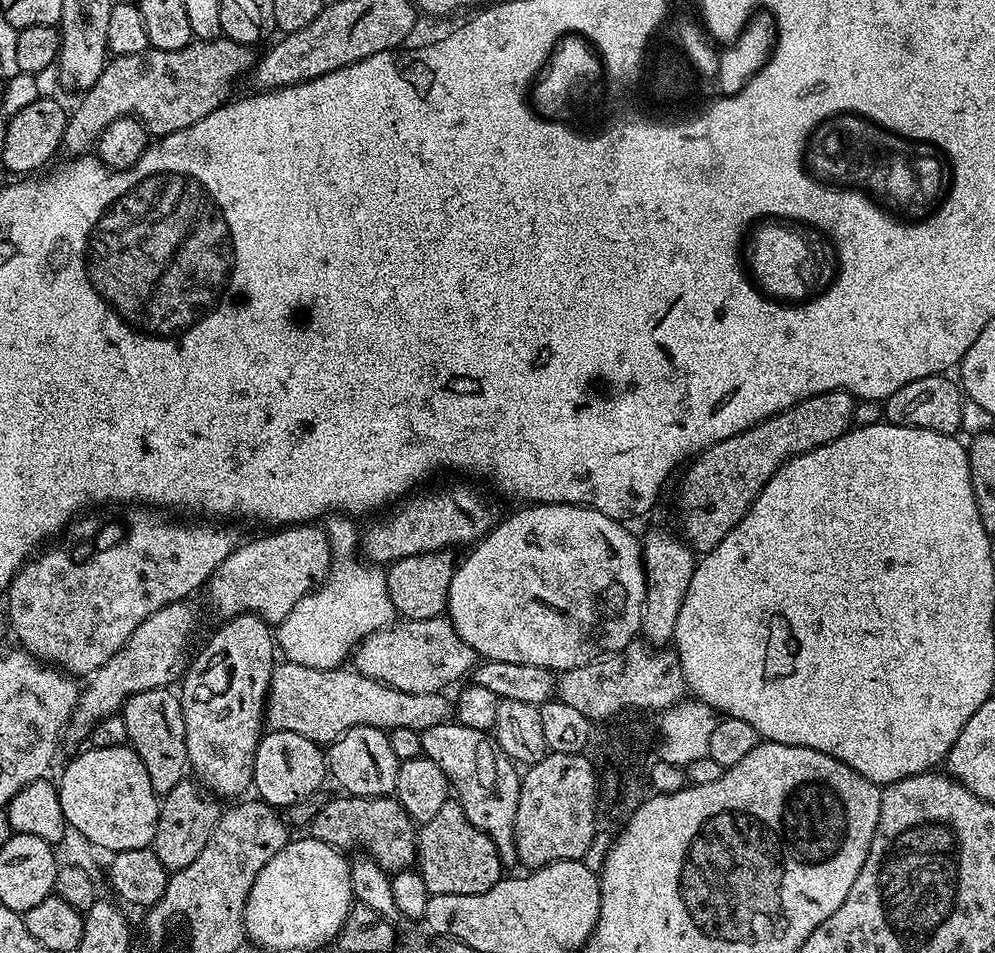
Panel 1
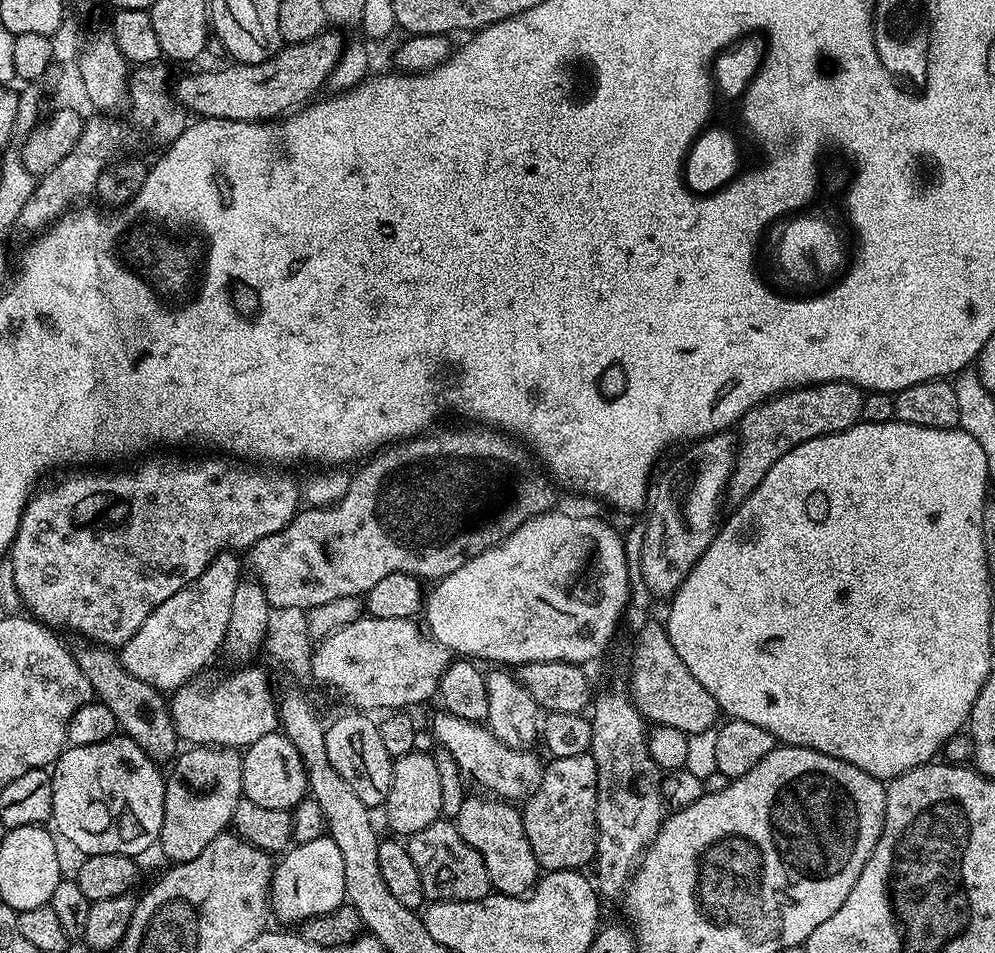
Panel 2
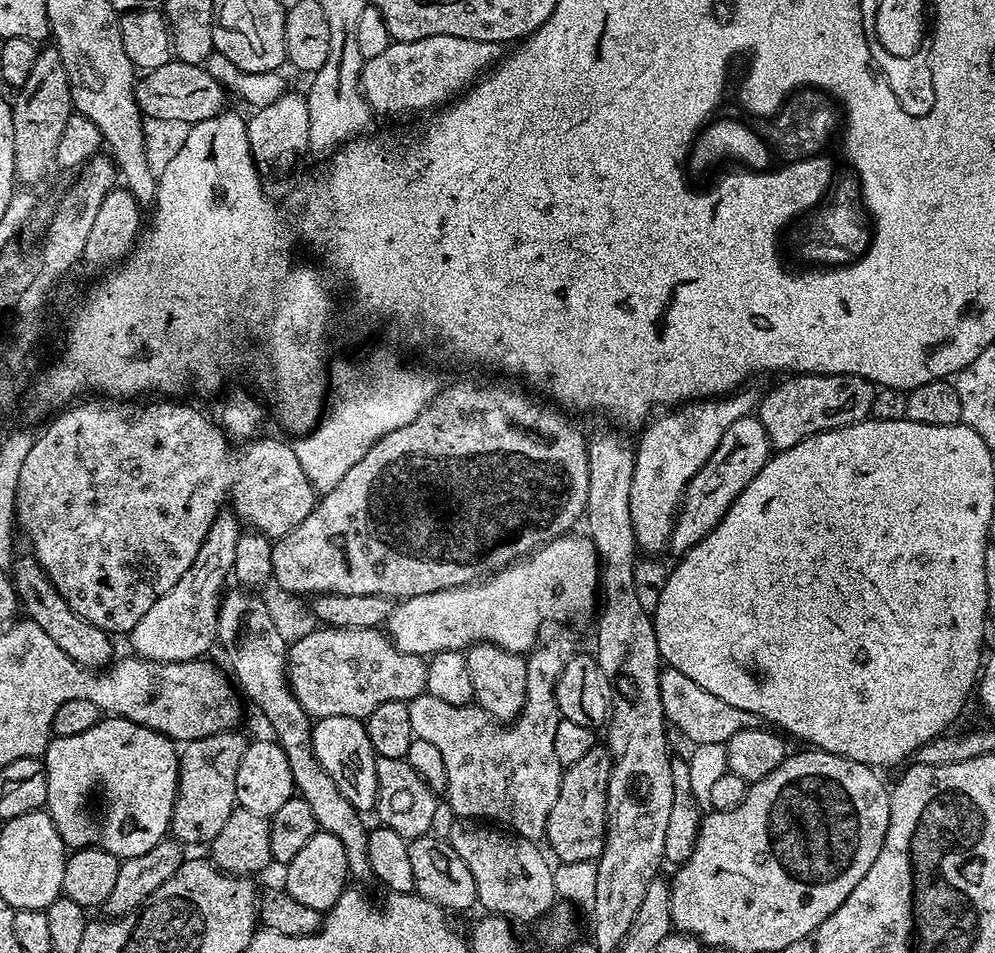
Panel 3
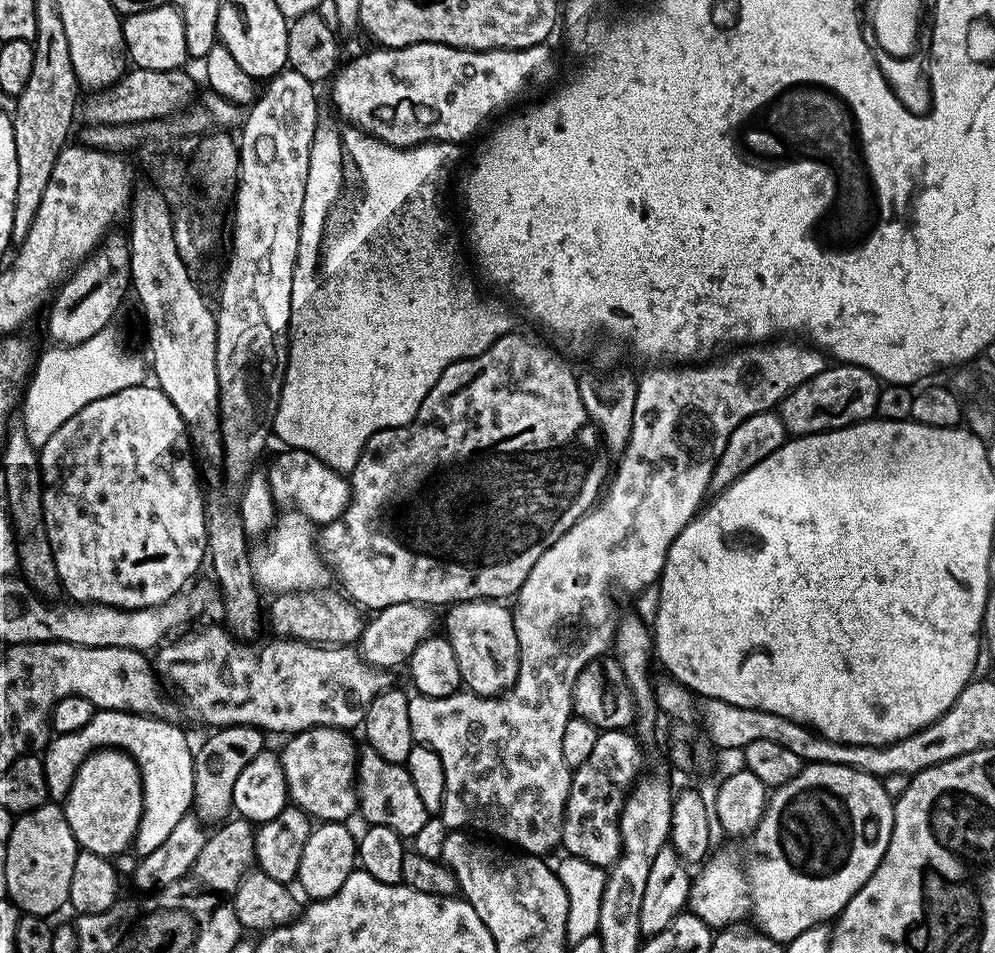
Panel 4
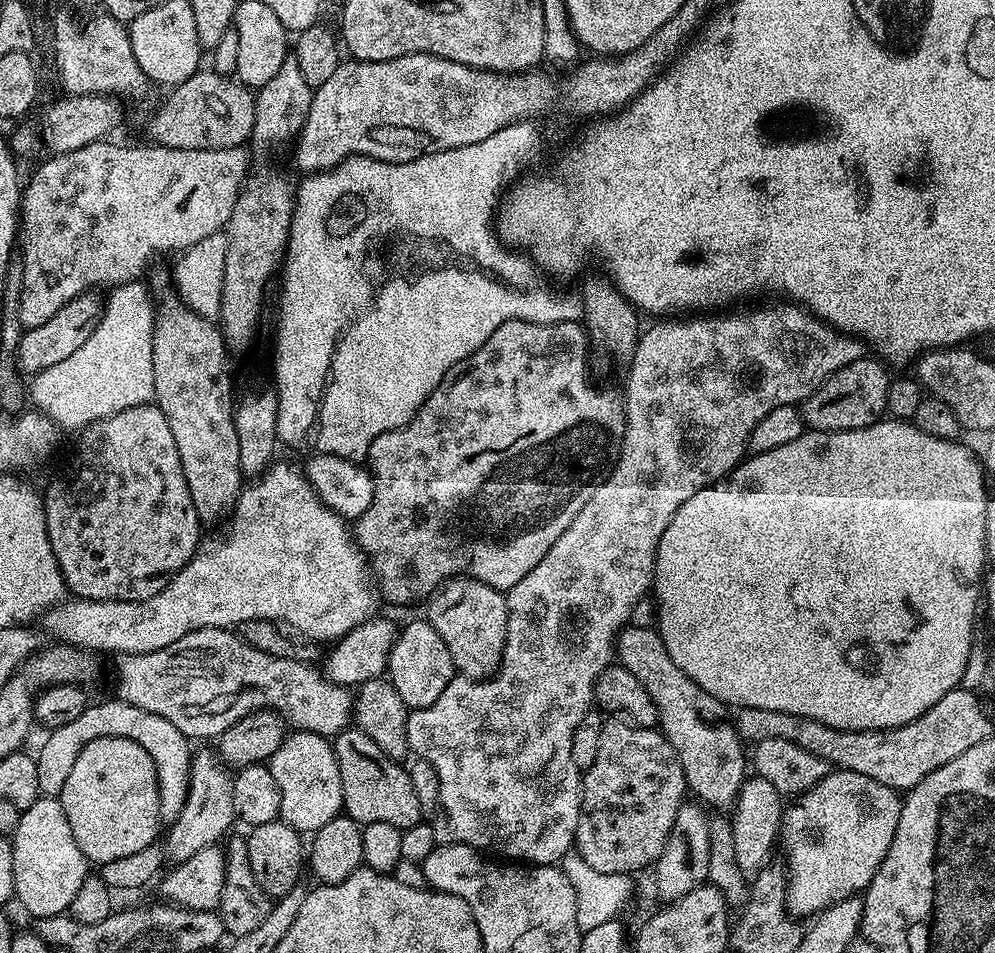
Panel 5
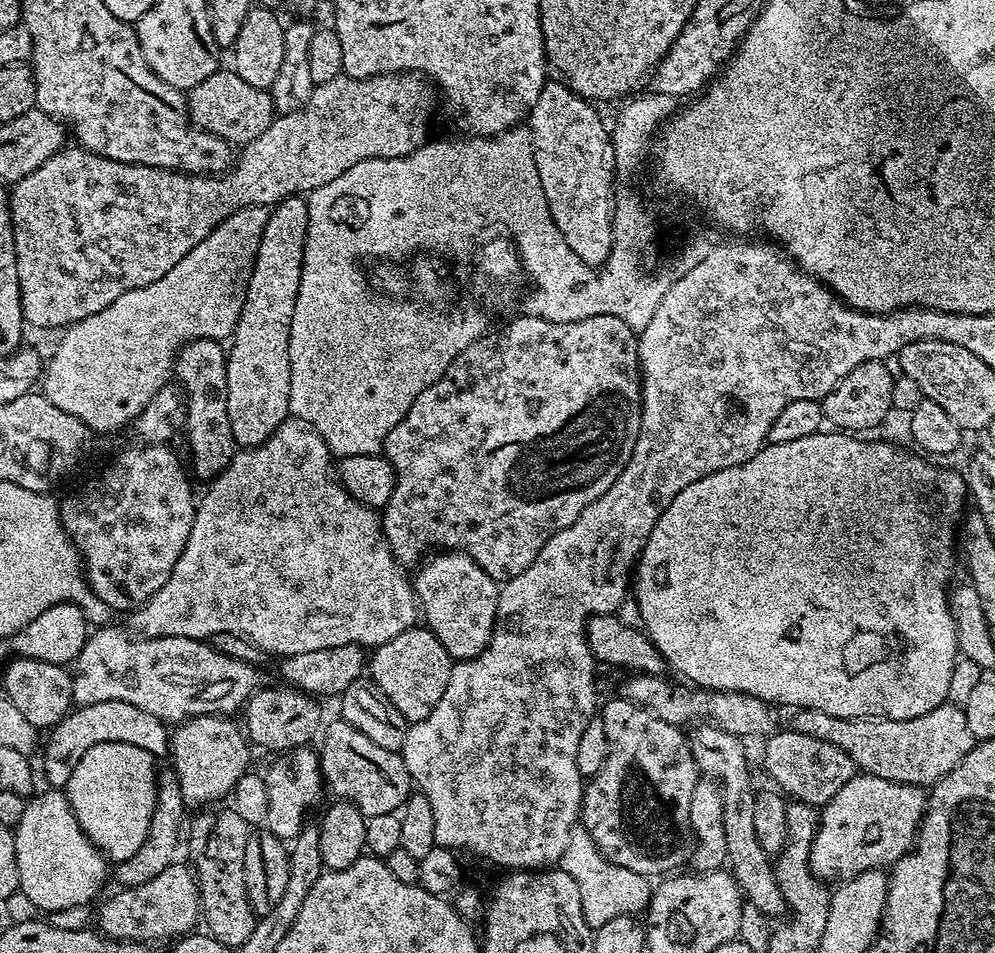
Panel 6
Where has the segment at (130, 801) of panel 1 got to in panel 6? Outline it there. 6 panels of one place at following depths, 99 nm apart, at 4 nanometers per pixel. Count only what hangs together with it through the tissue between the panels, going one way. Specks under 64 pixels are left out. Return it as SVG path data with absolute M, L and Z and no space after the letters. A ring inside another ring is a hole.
M94 702L73 707L61 724L47 733L48 745L44 748L44 776L51 787L64 790L74 771L74 766L86 750L95 743L124 742L148 750L155 758L169 755L170 728L165 721L130 706L130 702Z

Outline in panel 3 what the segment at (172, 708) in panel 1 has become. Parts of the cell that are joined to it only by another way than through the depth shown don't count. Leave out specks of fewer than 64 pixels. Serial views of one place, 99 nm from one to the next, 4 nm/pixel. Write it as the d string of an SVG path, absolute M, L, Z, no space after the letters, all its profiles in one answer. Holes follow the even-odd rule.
M27 555L22 558L17 557L12 570L13 584L16 586L16 593L23 611L24 608L27 611L25 612L27 617L42 630L46 630L50 638L53 638L54 642L58 642L62 650L84 668L102 670L109 667L116 658L111 635L102 631L100 627L94 626L93 623L86 622L78 615L63 598L43 566L37 562L35 555Z

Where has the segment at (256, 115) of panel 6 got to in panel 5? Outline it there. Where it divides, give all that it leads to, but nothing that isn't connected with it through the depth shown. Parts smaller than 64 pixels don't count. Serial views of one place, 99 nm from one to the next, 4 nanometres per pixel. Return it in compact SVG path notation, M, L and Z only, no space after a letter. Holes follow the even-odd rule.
M213 70L196 72L171 89L172 97L148 120L147 139L174 150L226 150L247 145L254 130L253 89Z

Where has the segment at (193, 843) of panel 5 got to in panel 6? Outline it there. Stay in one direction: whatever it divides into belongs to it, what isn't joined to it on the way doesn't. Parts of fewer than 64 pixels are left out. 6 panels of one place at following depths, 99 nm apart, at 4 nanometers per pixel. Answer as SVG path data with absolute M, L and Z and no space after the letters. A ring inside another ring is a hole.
M200 715L189 720L181 721L169 737L169 755L172 769L177 775L181 786L181 792L185 805L200 804L196 806L206 806L208 802L214 802L229 797L233 793L233 788L244 773L249 769L250 749L246 734L241 725L231 717Z

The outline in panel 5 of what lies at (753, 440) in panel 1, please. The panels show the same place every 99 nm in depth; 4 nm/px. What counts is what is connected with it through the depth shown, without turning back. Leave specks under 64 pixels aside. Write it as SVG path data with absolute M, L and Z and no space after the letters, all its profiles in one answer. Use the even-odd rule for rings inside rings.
M861 358L842 366L832 376L828 376L826 382L822 382L822 386L818 386L818 390L814 390L814 394L810 394L803 400L804 422L811 431L841 432L842 430L858 430L875 424L887 413L886 390L888 389L890 373L879 364L879 362L881 363L879 359L876 359L877 361L868 359Z

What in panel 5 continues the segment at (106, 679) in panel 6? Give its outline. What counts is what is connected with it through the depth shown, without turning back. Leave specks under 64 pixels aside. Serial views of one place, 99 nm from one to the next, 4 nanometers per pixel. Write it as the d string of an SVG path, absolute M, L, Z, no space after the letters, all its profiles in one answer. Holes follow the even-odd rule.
M203 628L202 630L194 630L190 634L186 634L186 638L178 638L178 642L170 642L170 646L166 646L162 650L151 652L150 654L116 656L114 662L116 662L115 695L121 700L138 706L142 710L150 710L150 714L162 714L162 718L166 718L166 722L171 722L173 726L178 726L178 730L182 730L182 734L189 738L195 738L195 736L212 736L212 738L218 738L226 729L230 726L234 726L234 722L238 722L246 714L257 710L279 712L289 725L292 724L291 727L293 729L302 732L313 732L319 736L335 738L339 732L349 727L350 721L354 716L354 696L345 685L336 684L334 681L329 680L321 669L319 672L319 667L313 666L311 663L294 661L290 659L290 657L276 657L274 654L264 653L262 650L258 650L254 646L246 643L235 631L227 628Z

